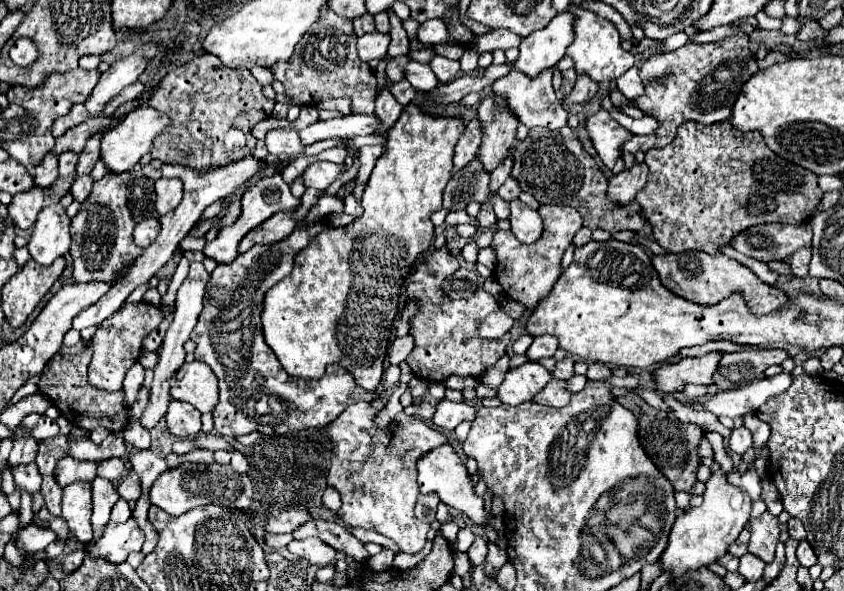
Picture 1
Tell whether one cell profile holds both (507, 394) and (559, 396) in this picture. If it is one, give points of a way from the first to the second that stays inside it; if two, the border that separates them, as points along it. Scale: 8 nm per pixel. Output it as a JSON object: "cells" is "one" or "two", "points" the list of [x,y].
{"cells":"two","points":[[534,401],[534,399],[537,397],[537,394],[540,394],[541,390],[544,390],[545,386],[548,386],[548,383],[552,379]]}

